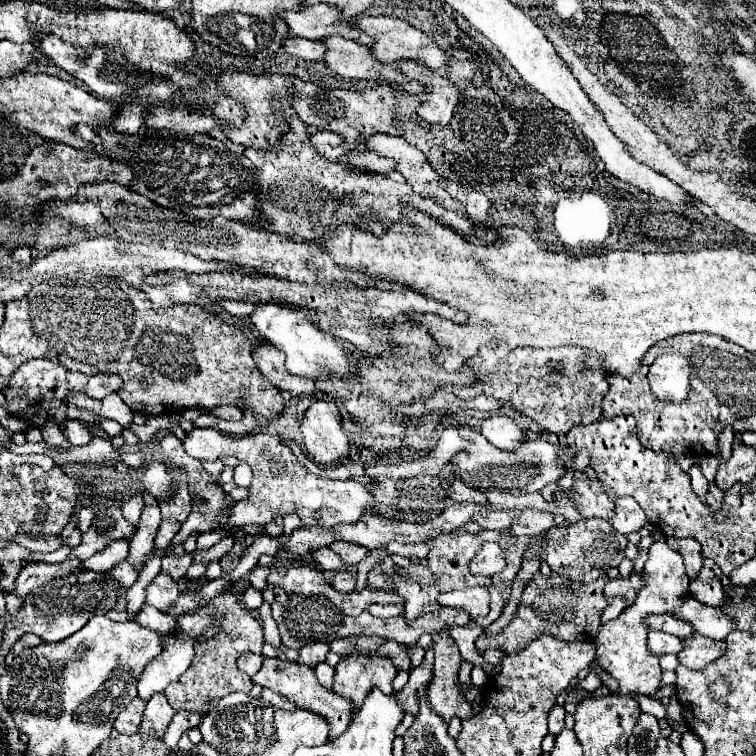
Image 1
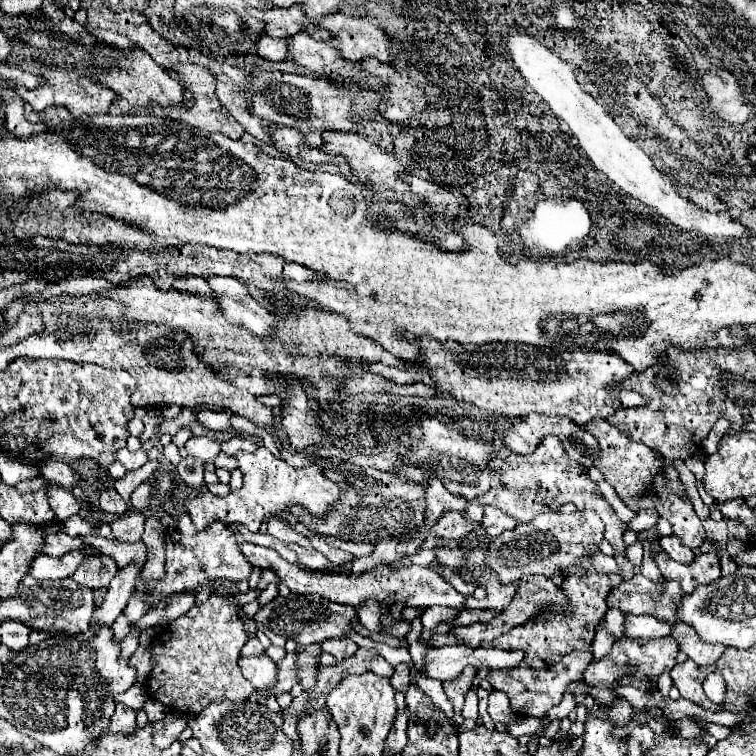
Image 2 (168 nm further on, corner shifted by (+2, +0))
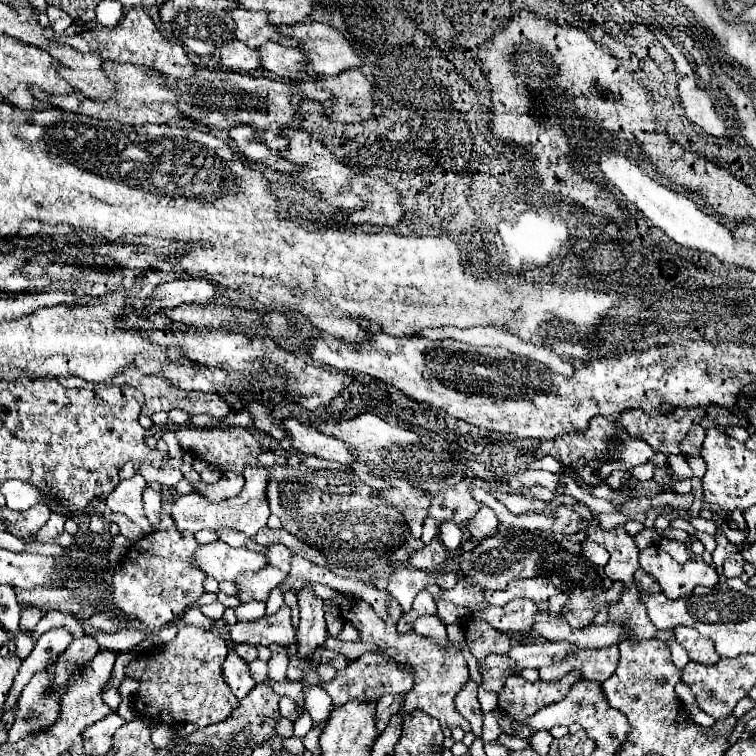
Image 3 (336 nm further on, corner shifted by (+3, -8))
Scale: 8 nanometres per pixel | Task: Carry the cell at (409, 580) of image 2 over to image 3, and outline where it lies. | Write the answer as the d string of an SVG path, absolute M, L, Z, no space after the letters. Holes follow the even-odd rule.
M220 540L202 544L192 556L192 564L200 568L206 576L222 580L236 580L244 570L260 570L266 566L264 554L250 552L248 548L232 548Z

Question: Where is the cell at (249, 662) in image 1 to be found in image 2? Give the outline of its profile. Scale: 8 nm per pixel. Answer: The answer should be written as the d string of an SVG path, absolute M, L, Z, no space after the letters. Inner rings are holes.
M251 636L249 640L247 640L247 644L243 646L243 650L241 650L241 656L261 656L265 650L263 650L263 646L261 646L261 642L257 640L257 636Z

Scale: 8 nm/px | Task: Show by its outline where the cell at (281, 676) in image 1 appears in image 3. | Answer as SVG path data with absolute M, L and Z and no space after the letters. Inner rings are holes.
M232 648L224 660L222 672L224 672L224 682L228 684L228 688L234 692L234 696L238 700L242 700L256 686L256 682L248 674L246 662L240 660L240 656L236 656L236 652Z

